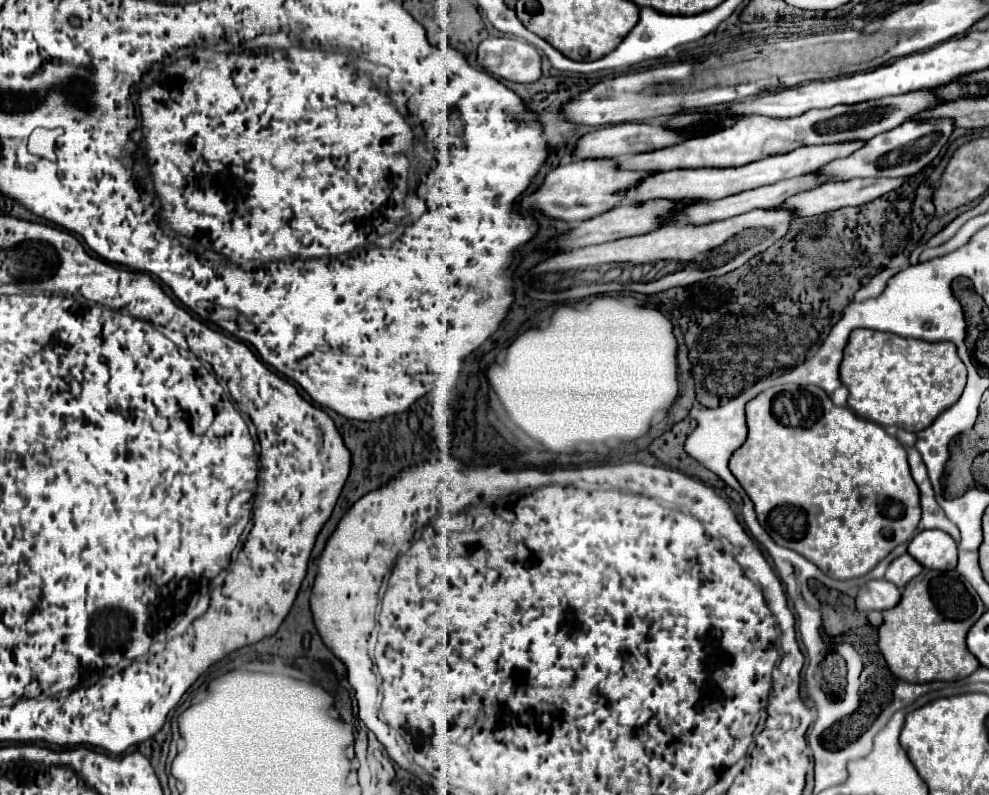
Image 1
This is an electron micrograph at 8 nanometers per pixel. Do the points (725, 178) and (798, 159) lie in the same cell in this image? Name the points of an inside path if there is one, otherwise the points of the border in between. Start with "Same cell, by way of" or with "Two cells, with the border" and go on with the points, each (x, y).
Same cell, by way of (761, 168)

